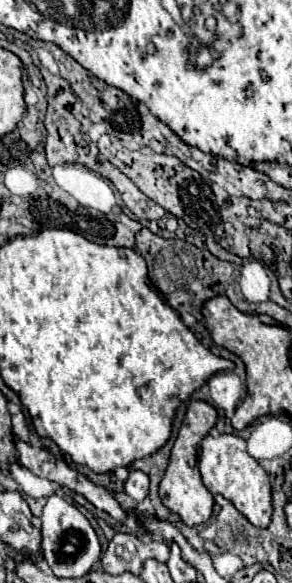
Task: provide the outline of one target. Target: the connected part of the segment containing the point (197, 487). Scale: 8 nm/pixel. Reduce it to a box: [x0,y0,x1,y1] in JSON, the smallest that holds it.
[159,400,217,526]

